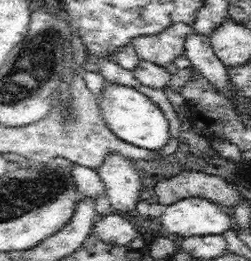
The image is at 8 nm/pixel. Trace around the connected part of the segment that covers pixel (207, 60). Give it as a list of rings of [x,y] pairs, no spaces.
[[[196,31],[186,37],[184,54],[191,61],[191,67],[195,67],[201,76],[221,93],[227,95],[230,92],[229,68],[215,55],[210,44],[210,37],[205,37]]]

